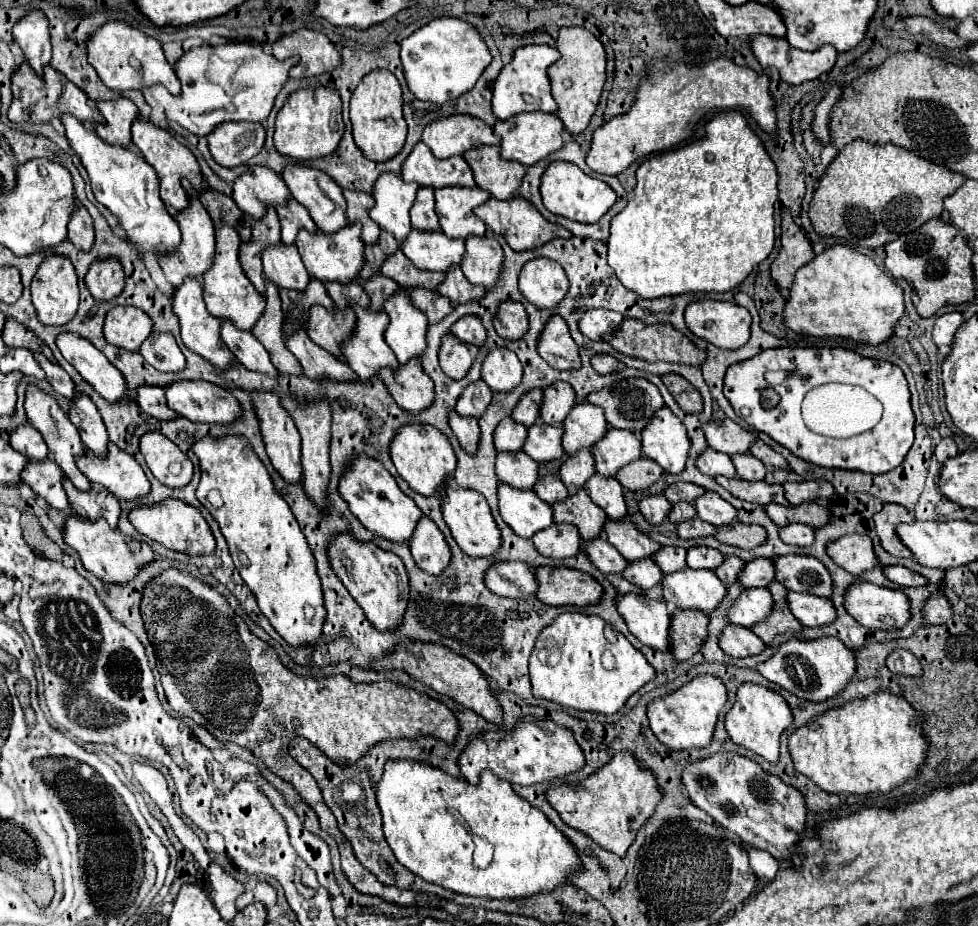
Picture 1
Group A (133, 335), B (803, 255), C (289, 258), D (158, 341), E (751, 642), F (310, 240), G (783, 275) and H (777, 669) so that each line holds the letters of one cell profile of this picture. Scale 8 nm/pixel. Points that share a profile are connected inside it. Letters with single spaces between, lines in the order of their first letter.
A
B G
C
D
E
F
H

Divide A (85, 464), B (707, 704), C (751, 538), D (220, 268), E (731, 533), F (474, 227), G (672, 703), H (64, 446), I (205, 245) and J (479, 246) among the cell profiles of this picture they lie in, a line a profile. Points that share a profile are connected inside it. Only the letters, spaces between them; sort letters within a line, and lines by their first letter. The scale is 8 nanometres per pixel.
A
B G
C E
D
F
H
I
J

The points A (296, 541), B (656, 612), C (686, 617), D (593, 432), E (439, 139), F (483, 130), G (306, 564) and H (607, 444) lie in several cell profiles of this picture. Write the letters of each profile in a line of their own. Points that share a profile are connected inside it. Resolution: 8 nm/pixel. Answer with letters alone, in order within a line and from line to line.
A G
B
C
D
E F
H

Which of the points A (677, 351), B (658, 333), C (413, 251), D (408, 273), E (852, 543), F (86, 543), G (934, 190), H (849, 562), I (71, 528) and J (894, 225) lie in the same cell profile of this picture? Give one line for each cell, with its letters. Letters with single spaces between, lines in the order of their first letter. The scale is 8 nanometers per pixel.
A B
C
D
E H
F I
G J

